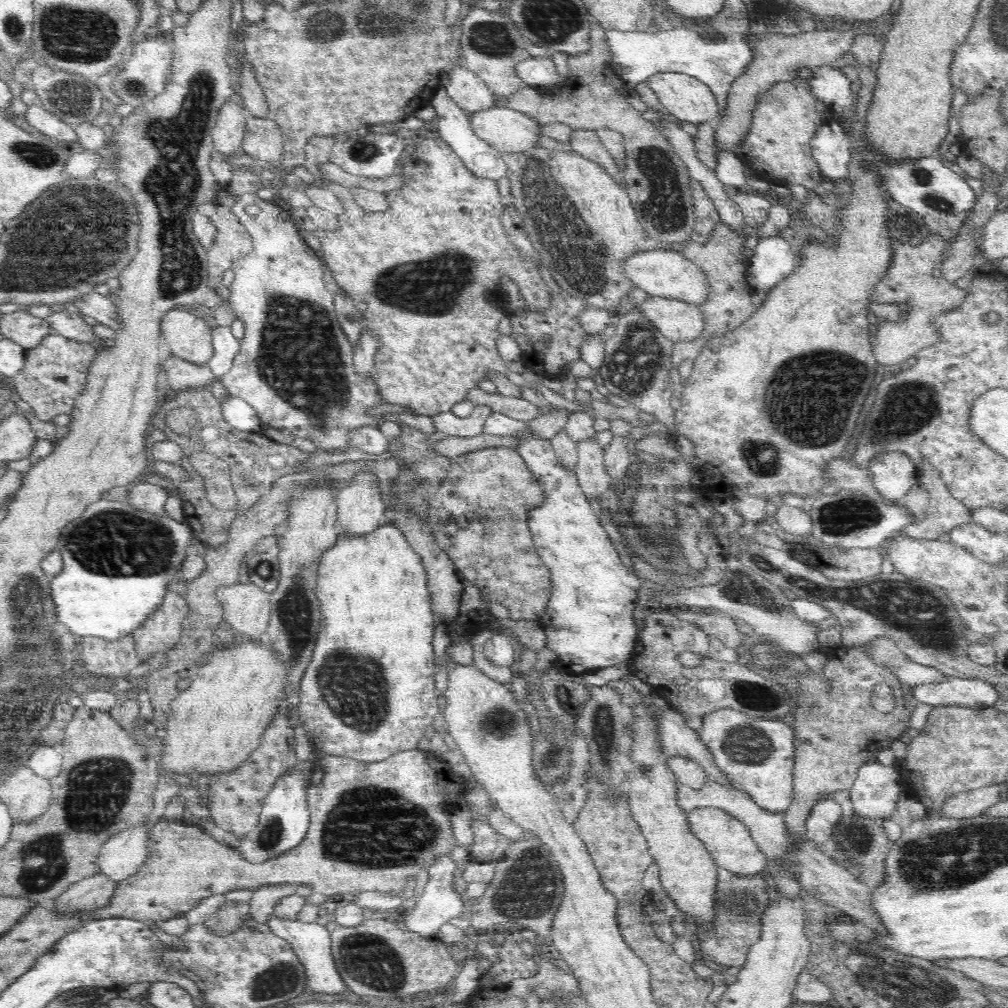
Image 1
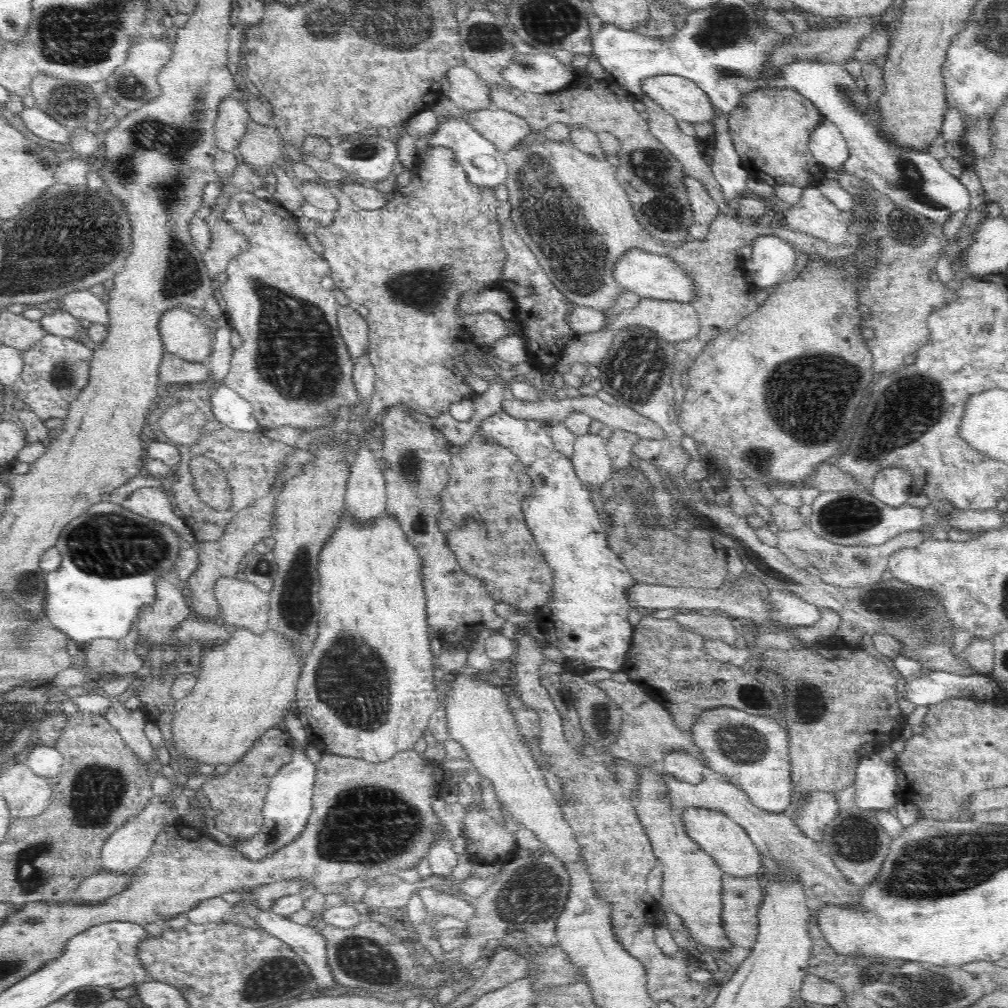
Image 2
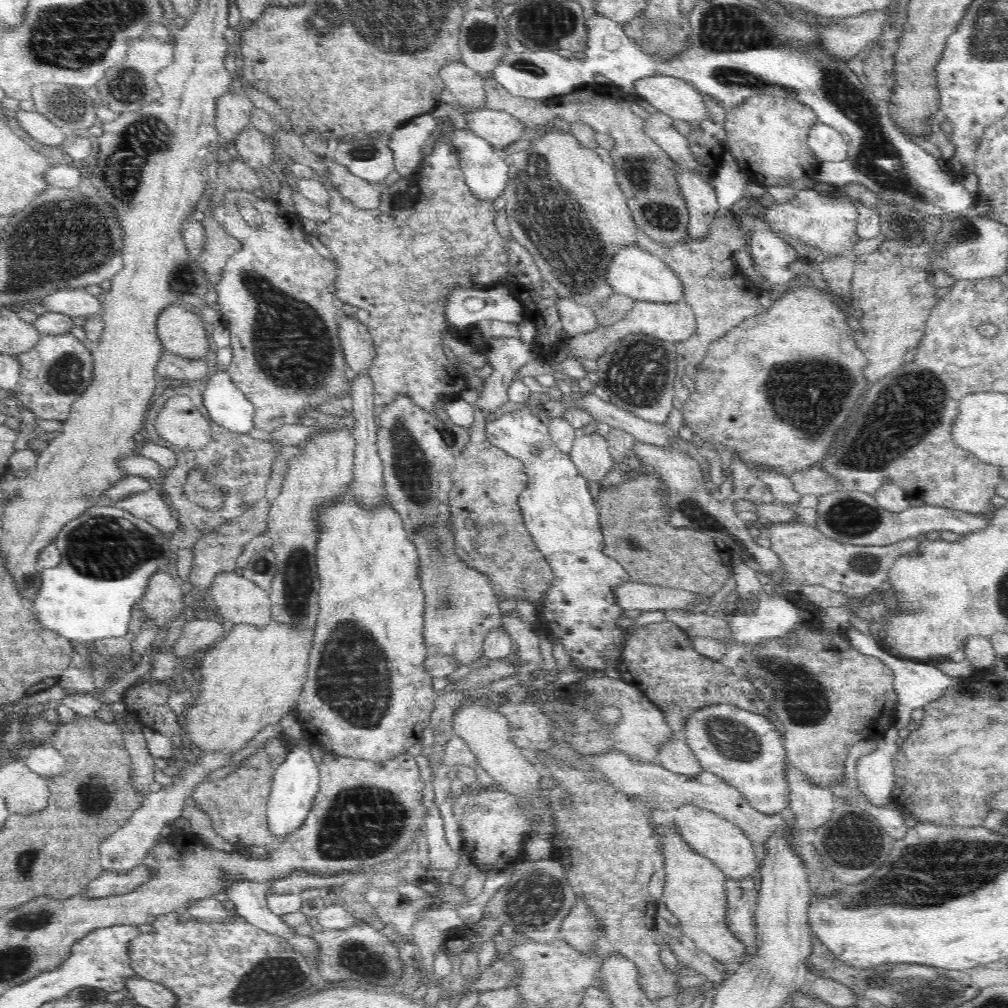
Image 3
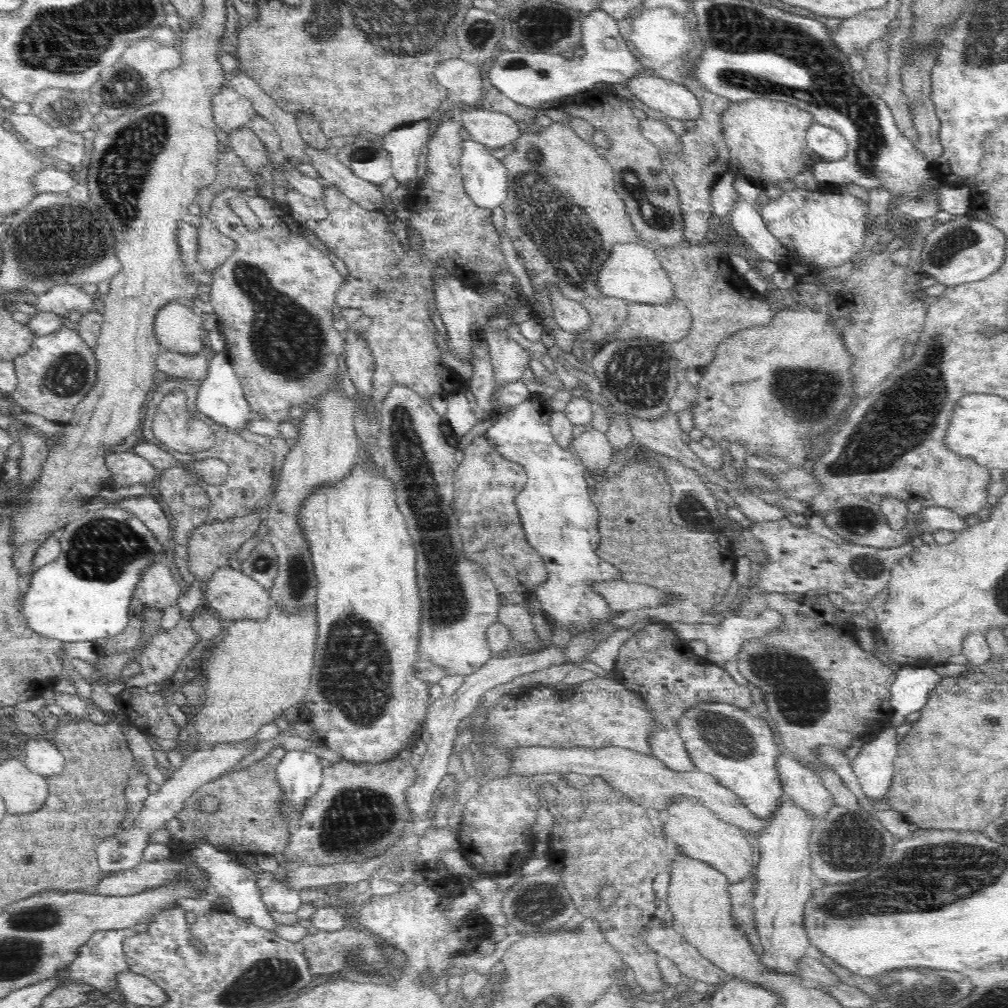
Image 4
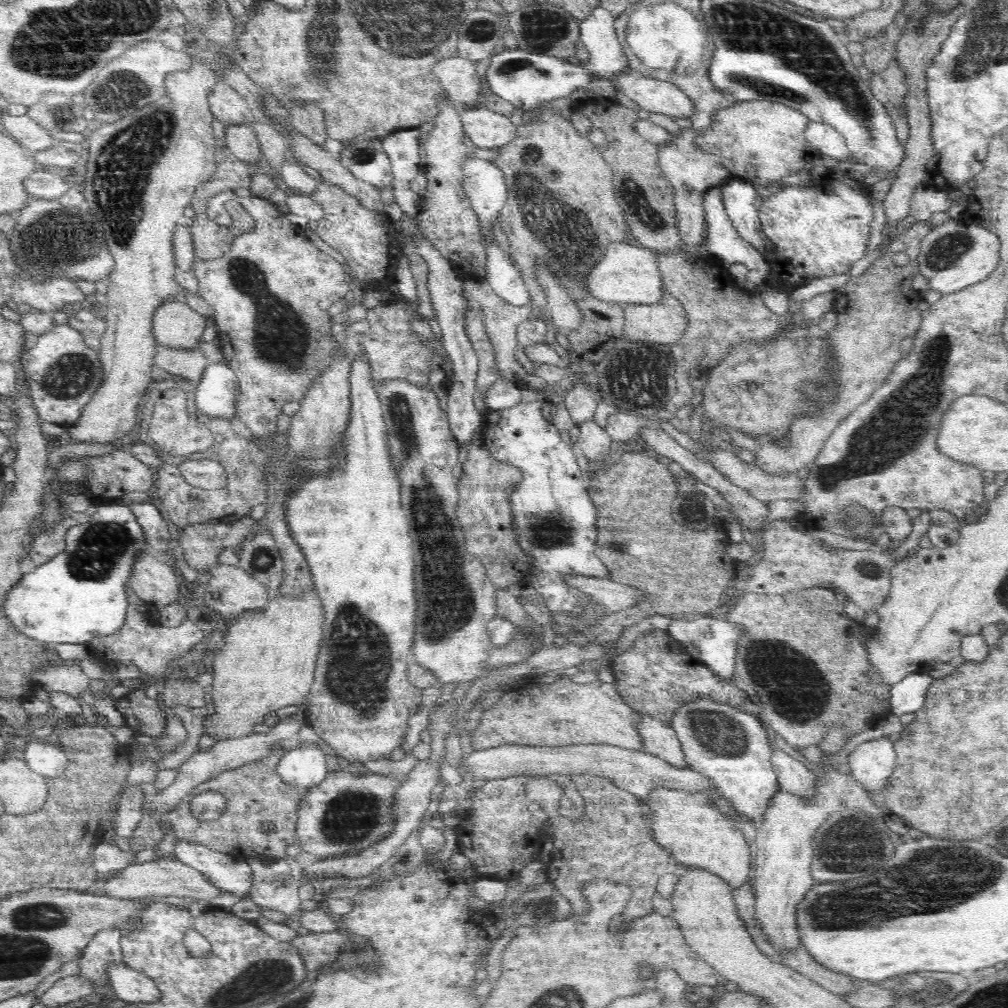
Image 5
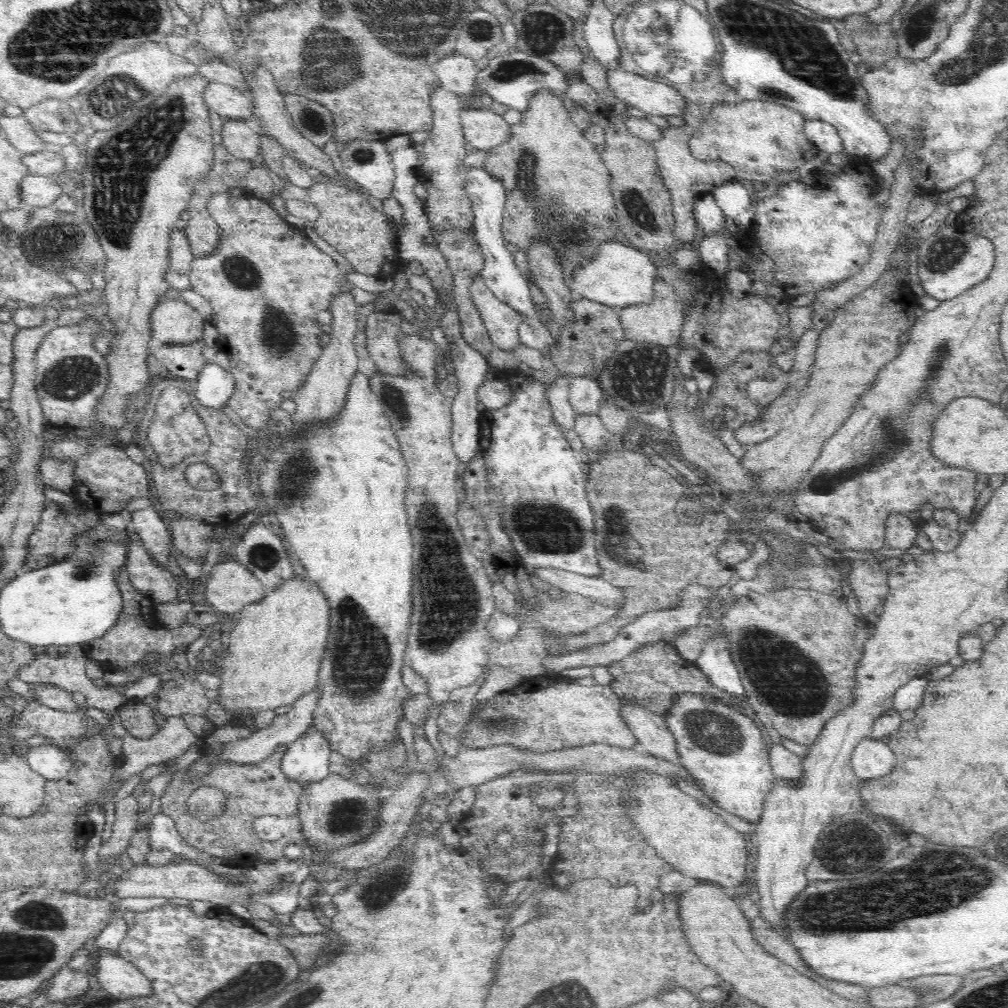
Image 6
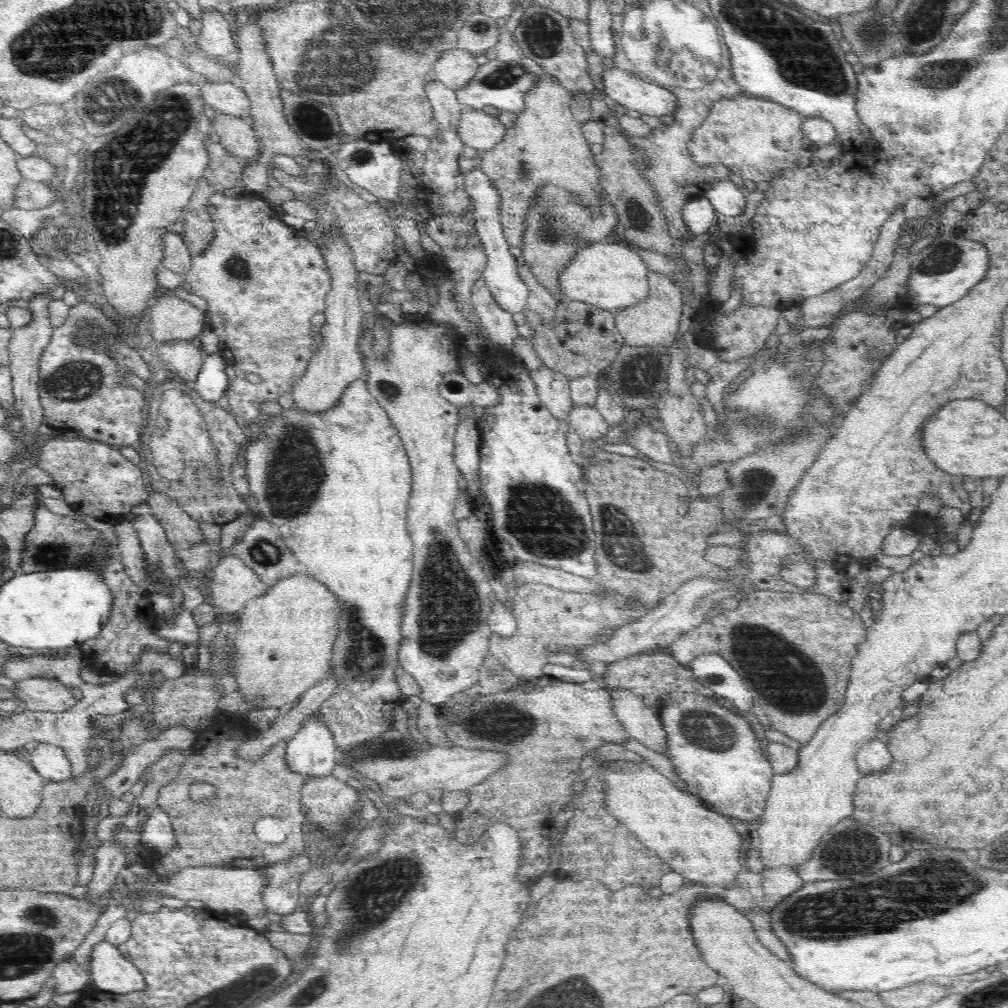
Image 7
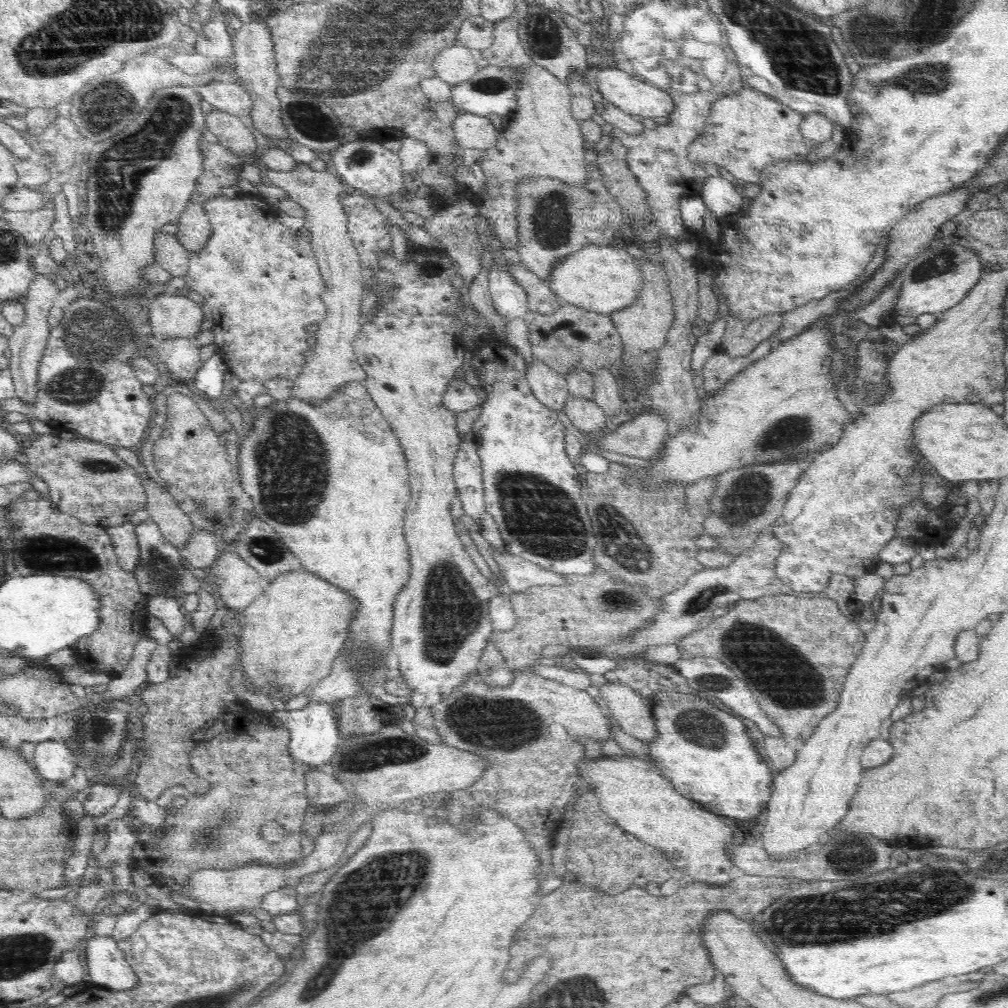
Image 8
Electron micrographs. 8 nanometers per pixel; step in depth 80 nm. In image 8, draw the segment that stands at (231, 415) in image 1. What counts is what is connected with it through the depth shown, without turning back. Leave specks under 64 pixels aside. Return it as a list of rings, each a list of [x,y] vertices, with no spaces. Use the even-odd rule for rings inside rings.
[[[216,352],[208,360],[203,361],[203,365],[193,376],[192,381],[196,391],[208,396],[211,400],[220,397],[224,390],[225,372],[226,364],[222,356]]]

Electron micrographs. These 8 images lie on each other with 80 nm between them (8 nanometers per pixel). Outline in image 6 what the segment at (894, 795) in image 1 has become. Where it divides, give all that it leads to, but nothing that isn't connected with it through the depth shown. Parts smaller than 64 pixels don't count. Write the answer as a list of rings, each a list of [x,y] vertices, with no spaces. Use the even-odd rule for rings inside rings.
[[[864,739],[852,752],[852,768],[856,776],[867,781],[876,776],[886,776],[894,764],[896,756],[886,746],[886,739]]]

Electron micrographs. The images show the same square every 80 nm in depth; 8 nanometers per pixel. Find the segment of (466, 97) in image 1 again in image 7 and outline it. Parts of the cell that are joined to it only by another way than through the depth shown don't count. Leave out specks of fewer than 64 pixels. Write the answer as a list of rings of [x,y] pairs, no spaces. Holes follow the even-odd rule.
[[[450,50],[438,58],[438,62],[434,64],[434,72],[444,86],[458,90],[474,78],[478,72],[478,63],[470,51]]]

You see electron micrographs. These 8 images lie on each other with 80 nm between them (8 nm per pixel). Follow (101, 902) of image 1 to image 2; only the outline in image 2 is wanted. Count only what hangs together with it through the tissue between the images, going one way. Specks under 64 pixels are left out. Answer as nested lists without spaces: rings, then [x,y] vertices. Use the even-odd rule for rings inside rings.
[[[100,870],[80,882],[80,886],[73,890],[69,900],[74,903],[98,904],[107,898],[120,894],[130,886],[132,875],[120,875],[110,871]]]

